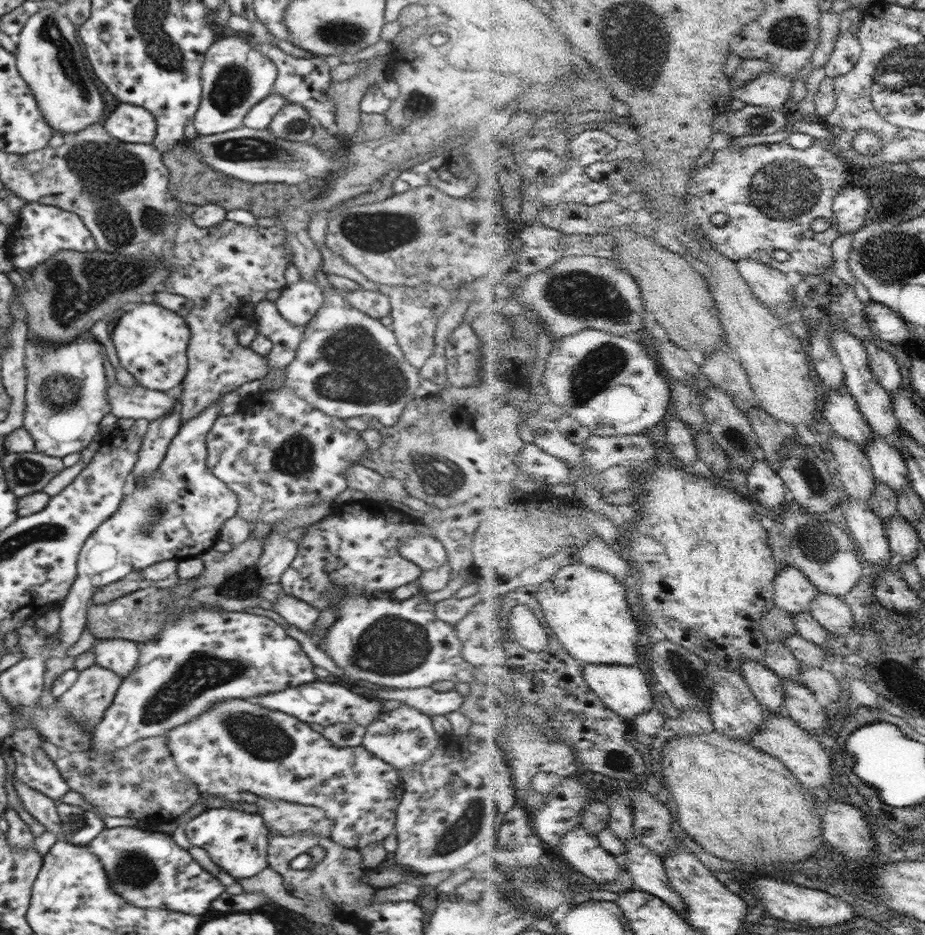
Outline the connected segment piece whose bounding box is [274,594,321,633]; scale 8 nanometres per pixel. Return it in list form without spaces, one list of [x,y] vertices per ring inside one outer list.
[[[288,594],[274,603],[274,611],[282,616],[287,624],[296,626],[305,633],[314,632],[316,620],[321,613],[319,609],[311,607],[307,602],[292,598]]]

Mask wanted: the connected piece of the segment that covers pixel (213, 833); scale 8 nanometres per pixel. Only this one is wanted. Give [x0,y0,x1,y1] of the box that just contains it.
[184,807,271,879]

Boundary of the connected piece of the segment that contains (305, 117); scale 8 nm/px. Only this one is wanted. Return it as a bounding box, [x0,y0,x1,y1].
[267,103,315,142]

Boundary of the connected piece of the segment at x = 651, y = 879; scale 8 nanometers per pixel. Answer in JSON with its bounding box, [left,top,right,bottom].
[621,838,688,919]

